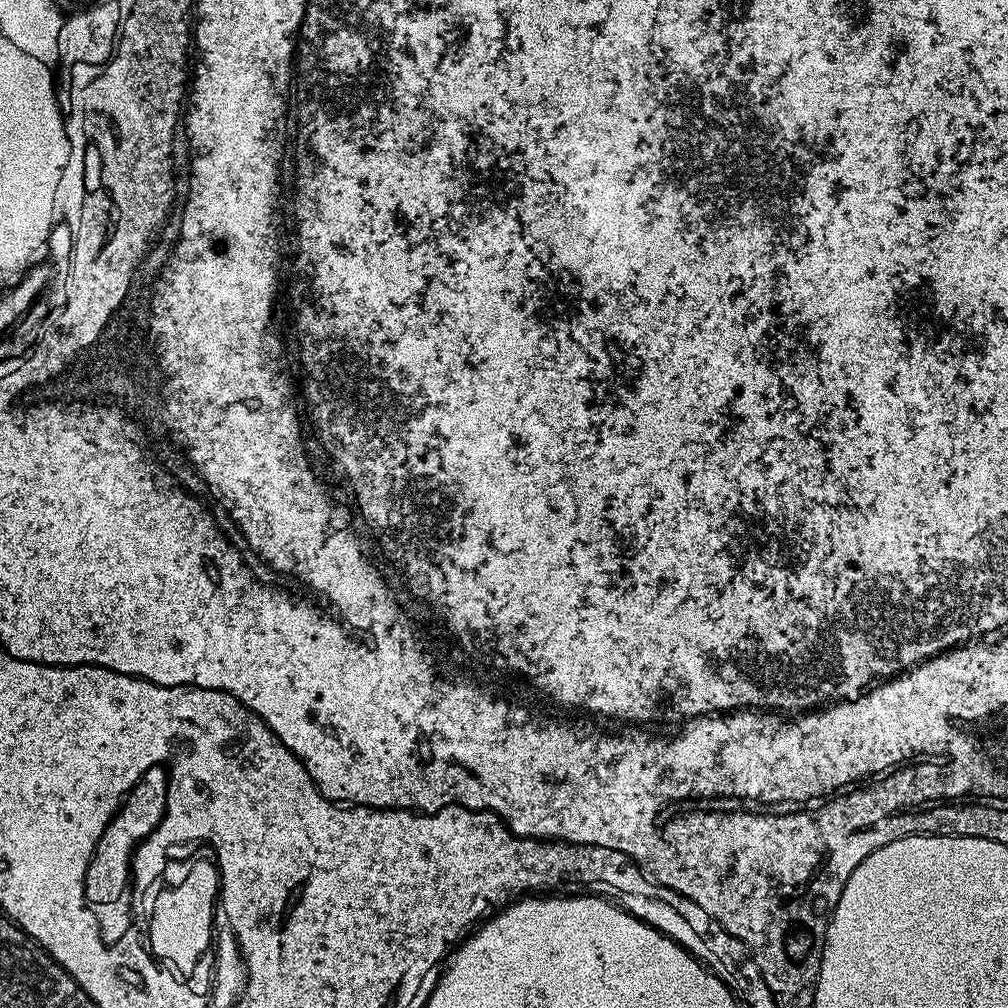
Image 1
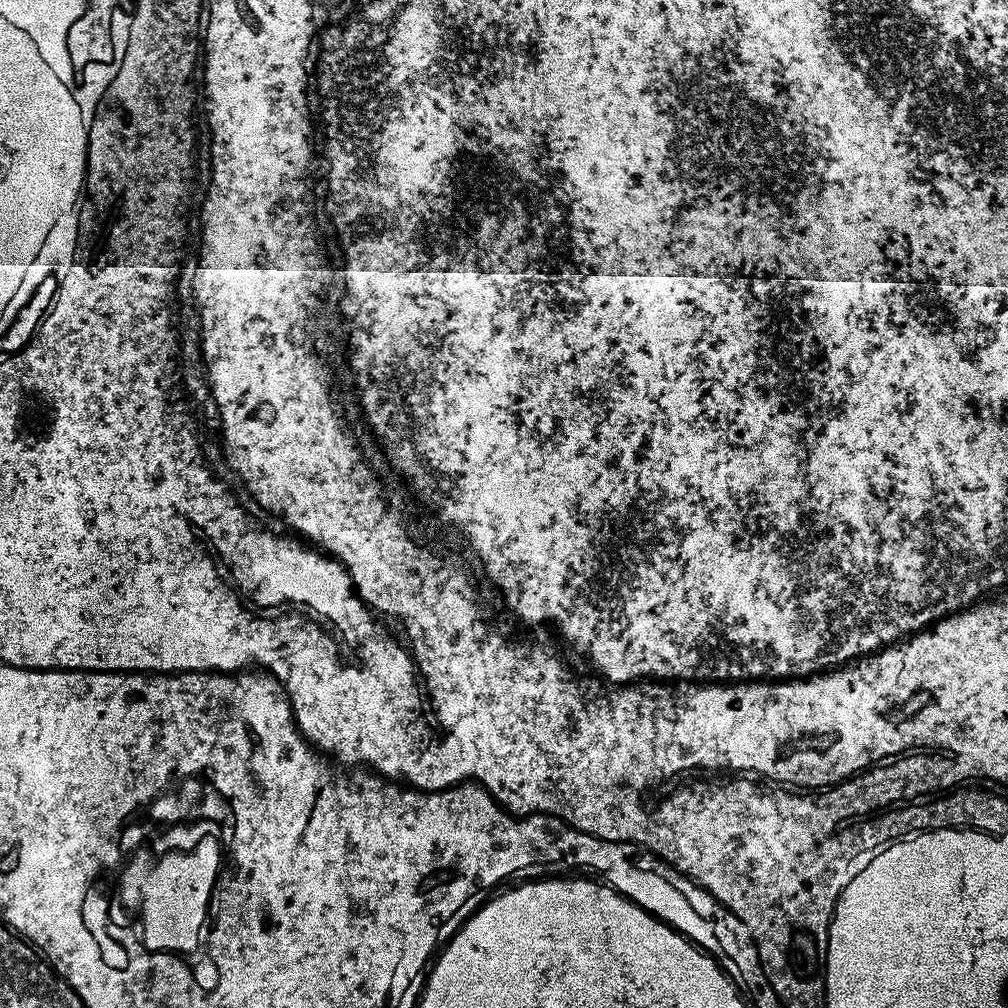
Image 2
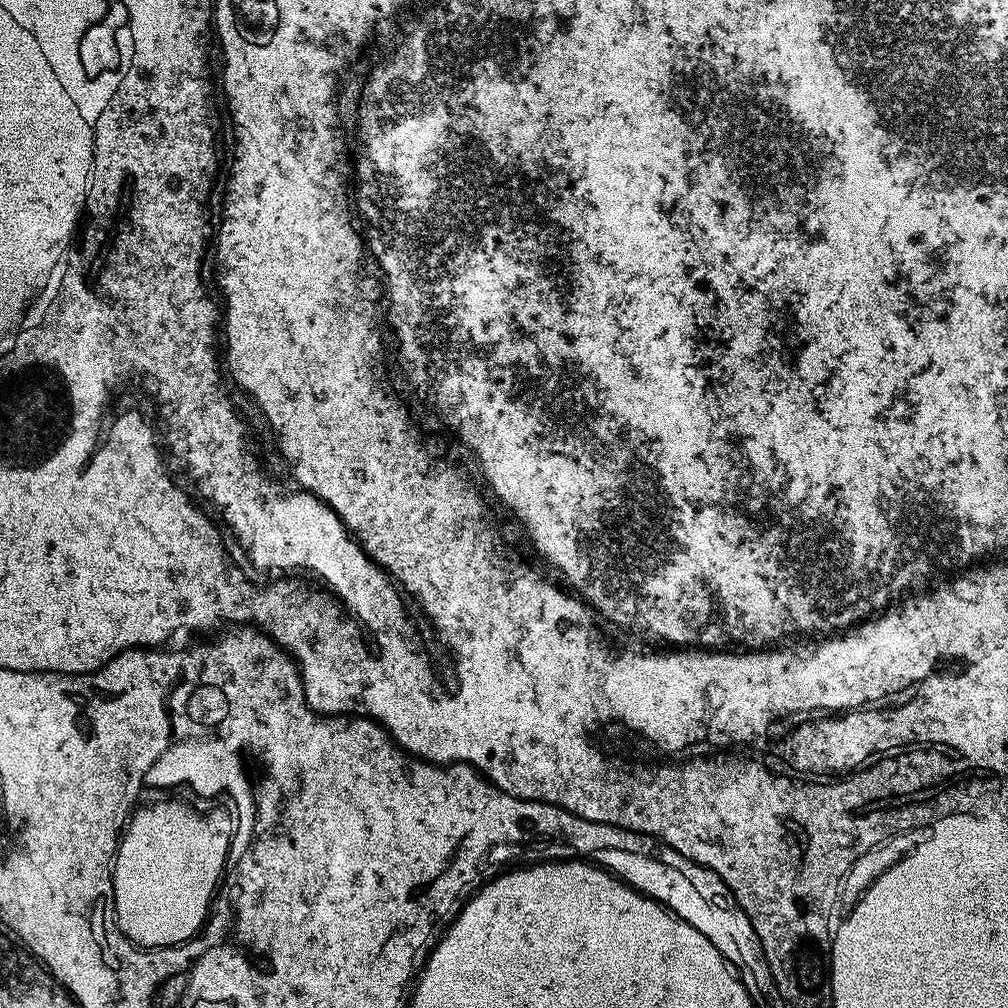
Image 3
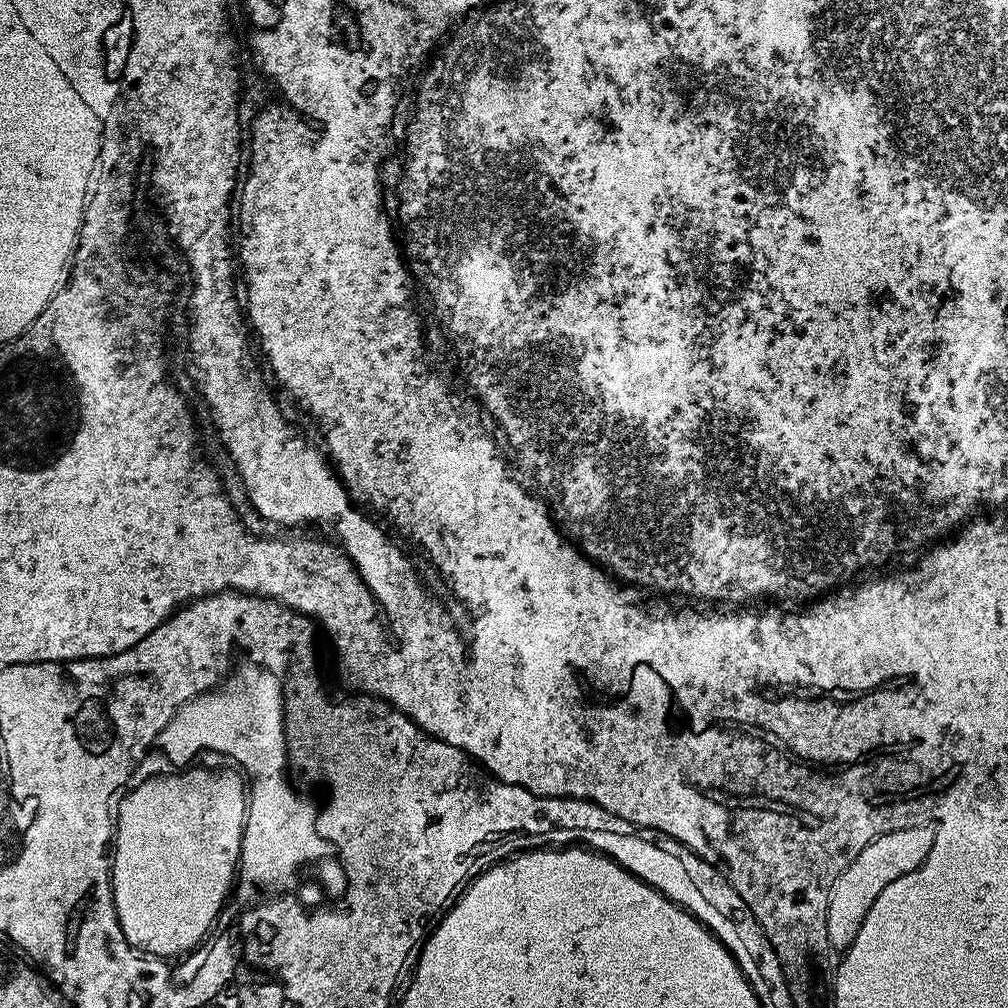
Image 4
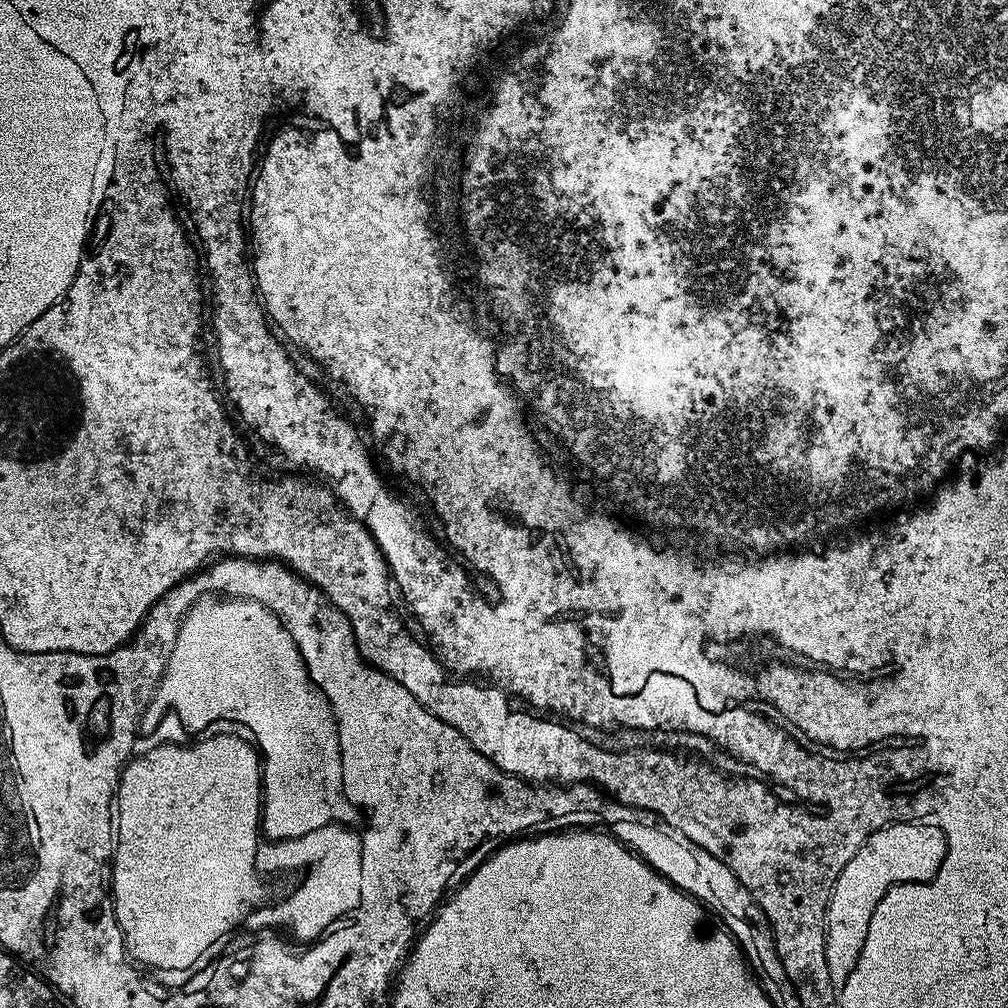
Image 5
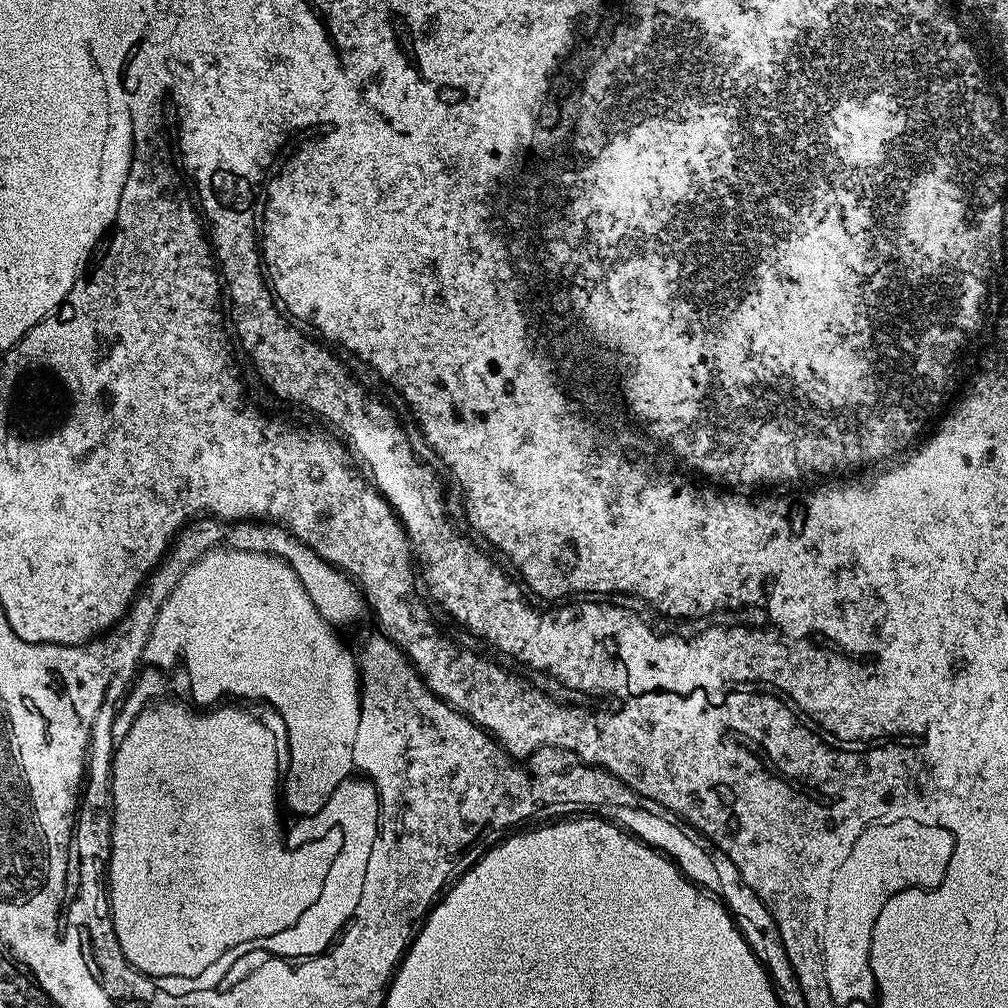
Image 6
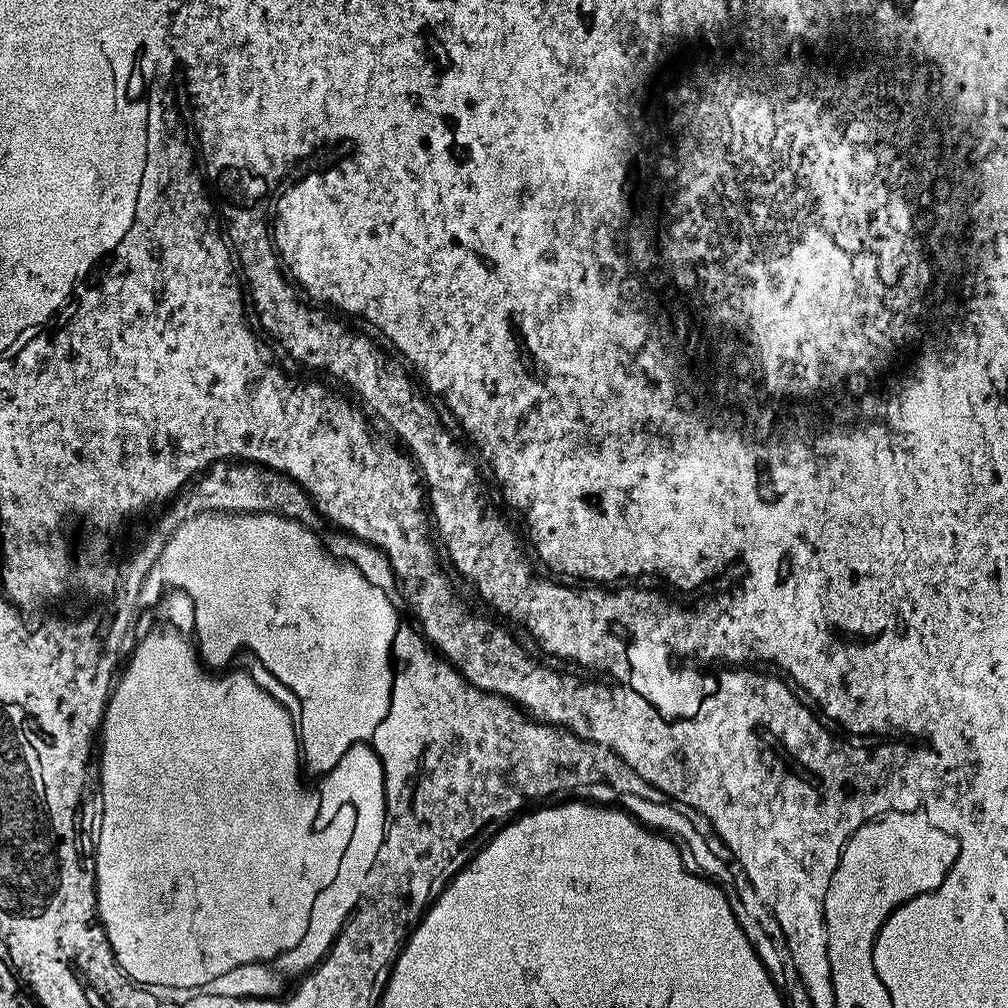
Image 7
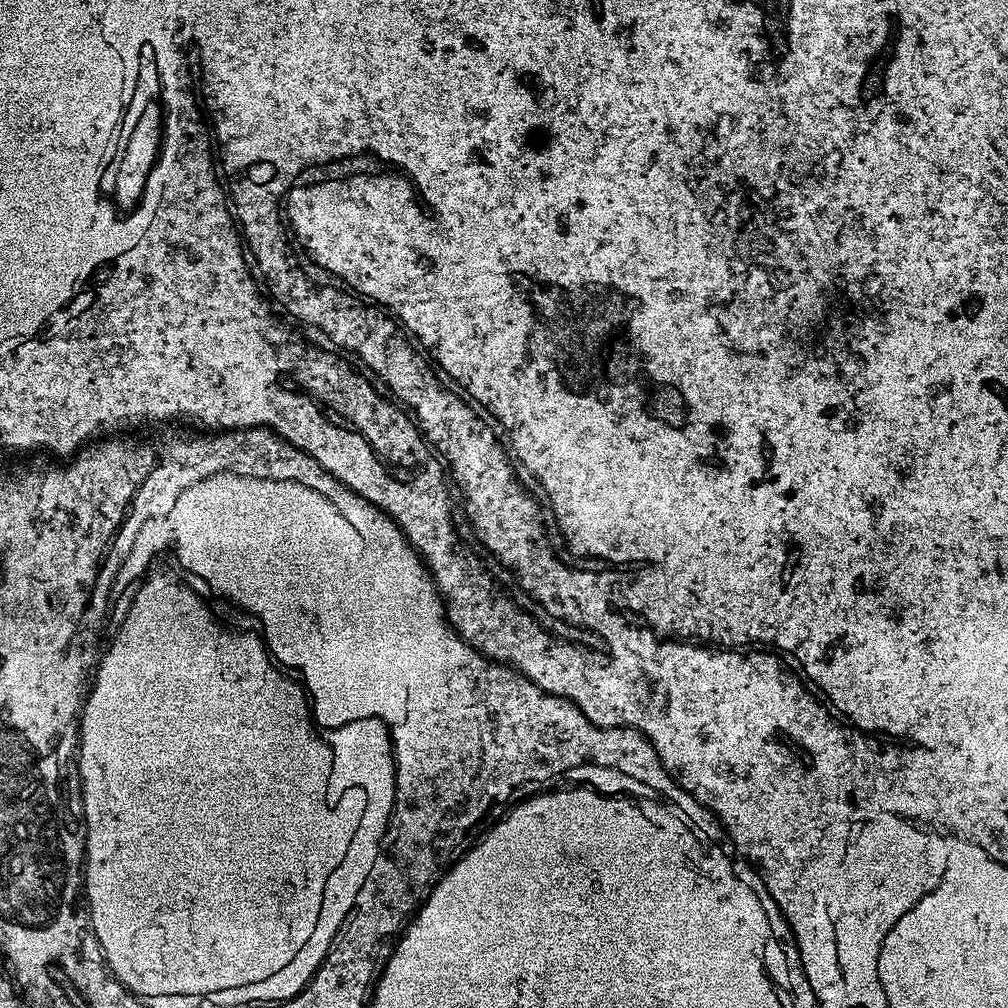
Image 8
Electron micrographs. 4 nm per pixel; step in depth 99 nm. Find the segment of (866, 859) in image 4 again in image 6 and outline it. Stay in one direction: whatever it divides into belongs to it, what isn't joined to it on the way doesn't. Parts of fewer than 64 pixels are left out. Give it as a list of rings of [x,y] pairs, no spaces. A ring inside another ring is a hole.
[[[890,824],[884,834],[891,838],[884,856],[864,861],[866,856],[862,849],[853,849],[842,863],[836,865],[834,878],[828,882],[826,924],[820,949],[824,952],[824,971],[833,1005],[860,1004],[877,995],[870,966],[870,942],[878,914],[882,914],[894,894],[902,890],[938,887],[954,864],[951,855],[956,843],[949,837],[949,832],[940,832],[940,828]]]

